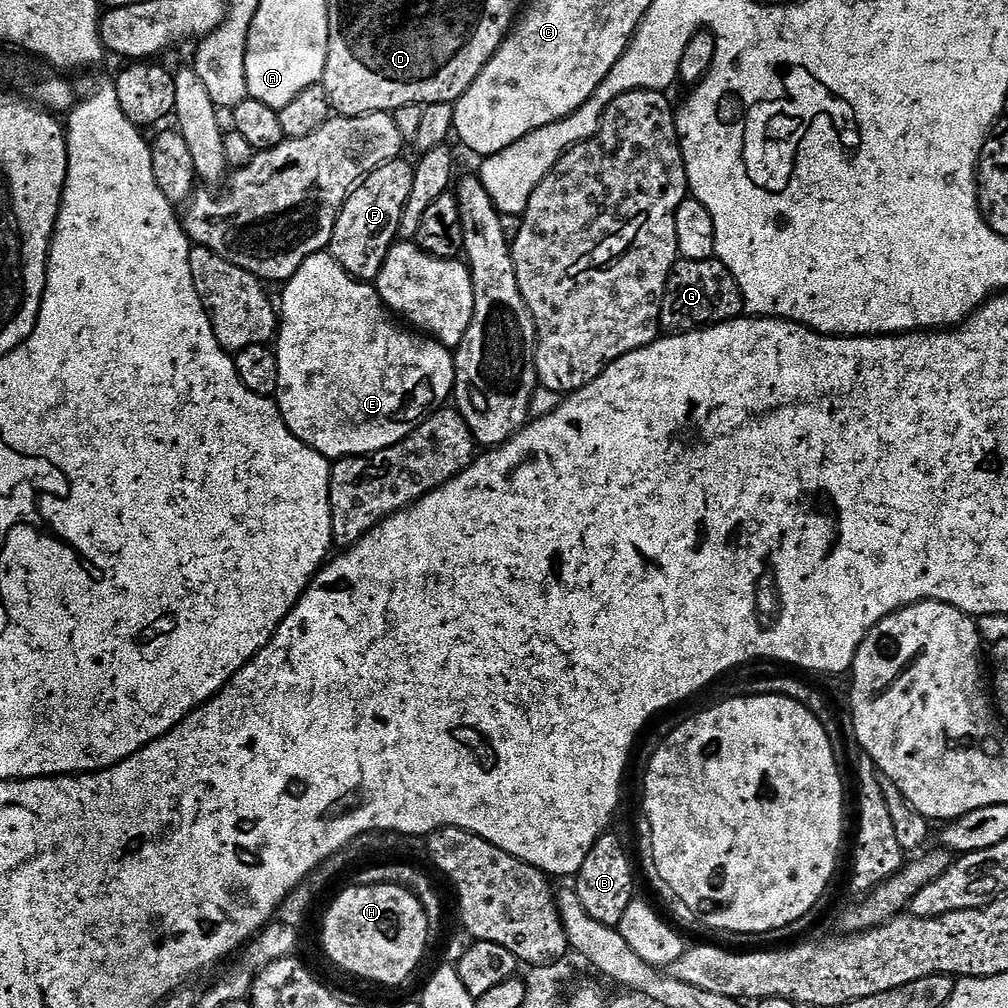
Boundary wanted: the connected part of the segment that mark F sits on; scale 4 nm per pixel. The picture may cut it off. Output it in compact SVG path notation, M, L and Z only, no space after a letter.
M397 158L378 166L359 184L355 190L348 195L342 210L336 219L334 234L332 240L328 243L327 251L332 253L338 266L346 270L356 280L365 282L374 282L384 265L384 259L388 257L388 252L392 245L397 243L398 237L396 231L402 218L402 210L406 206L406 198L410 198L410 186L414 186L413 165L407 164L404 158Z

